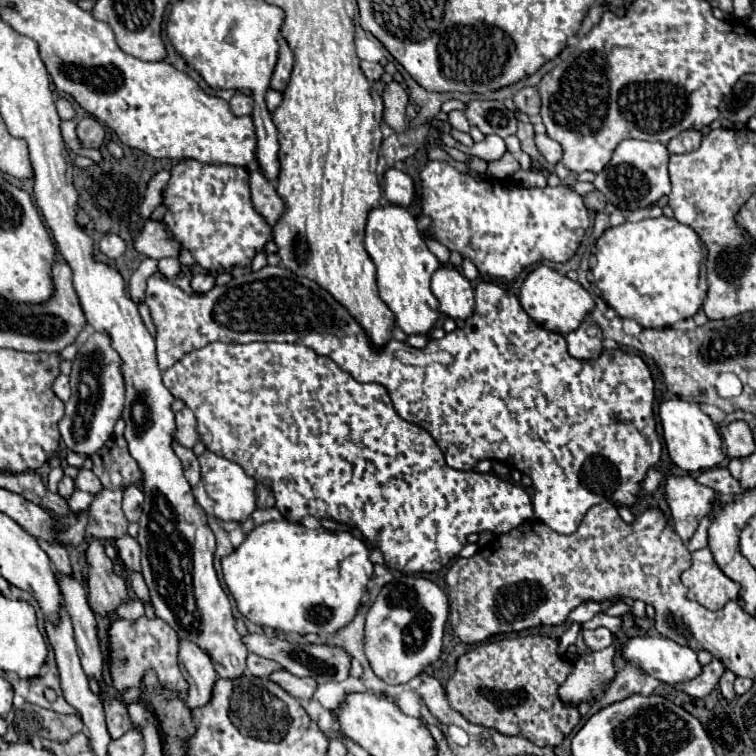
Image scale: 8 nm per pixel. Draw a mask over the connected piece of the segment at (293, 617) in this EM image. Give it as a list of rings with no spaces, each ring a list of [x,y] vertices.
[[[282,519],[256,525],[252,533],[244,539],[244,543],[234,549],[232,555],[222,559],[222,573],[242,617],[262,627],[274,627],[278,631],[324,635],[346,627],[358,613],[362,595],[366,593],[366,585],[374,571],[368,555],[370,549],[364,545],[362,539],[356,539],[352,533],[326,531],[324,527],[308,529],[302,523]]]

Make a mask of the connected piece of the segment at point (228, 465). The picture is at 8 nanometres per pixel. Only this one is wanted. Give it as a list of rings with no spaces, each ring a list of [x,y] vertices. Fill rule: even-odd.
[[[204,451],[200,457],[200,467],[202,467],[202,479],[196,487],[192,487],[196,503],[212,517],[222,519],[222,521],[244,521],[250,517],[250,513],[256,509],[256,497],[254,497],[254,487],[256,481],[252,477],[246,477],[244,469],[226,459],[220,457],[212,451]]]

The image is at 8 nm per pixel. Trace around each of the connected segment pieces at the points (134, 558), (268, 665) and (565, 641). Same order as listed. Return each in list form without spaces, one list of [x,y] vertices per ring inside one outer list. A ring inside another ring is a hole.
[[[124,535],[124,537],[116,539],[114,545],[116,545],[118,555],[124,561],[124,565],[130,567],[132,571],[140,571],[140,545],[138,545],[138,541],[130,535]]]
[[[250,653],[250,655],[248,655],[246,665],[248,665],[248,671],[250,671],[254,677],[266,677],[266,675],[270,675],[272,671],[280,669],[280,665],[278,665],[276,661],[264,659],[264,657],[254,655],[254,653]]]
[[[572,623],[560,637],[560,651],[564,651],[568,645],[572,645],[576,641],[576,637],[580,635],[580,631],[582,631],[582,625],[580,623]]]

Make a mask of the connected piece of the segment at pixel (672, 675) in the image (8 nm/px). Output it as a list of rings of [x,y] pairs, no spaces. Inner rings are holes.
[[[632,637],[622,645],[622,655],[628,661],[636,661],[642,667],[642,671],[668,685],[684,685],[698,677],[702,671],[698,653],[692,647],[678,645],[676,641],[666,637]]]

